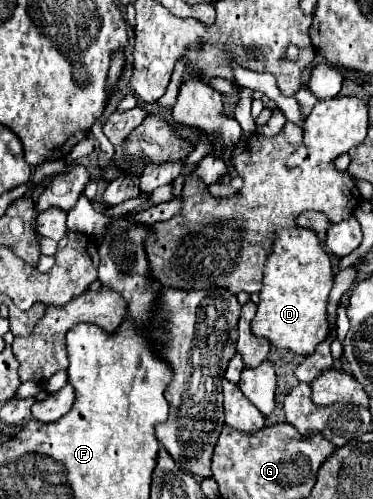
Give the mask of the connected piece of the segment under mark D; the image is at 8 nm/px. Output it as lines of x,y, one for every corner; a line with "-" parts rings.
278,229
274,233
272,251
262,269
262,289
258,311
250,323
256,337
264,337
270,345
290,349
298,355
310,355
318,343
328,337
326,301
334,285
330,257
310,229

